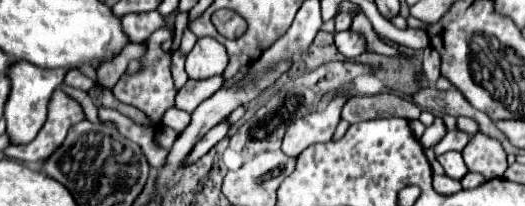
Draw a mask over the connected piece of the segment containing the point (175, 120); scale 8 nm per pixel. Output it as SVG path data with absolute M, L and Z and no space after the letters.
M171 108L171 110L167 110L165 116L163 116L163 126L169 126L169 128L173 128L175 132L181 132L181 130L187 128L189 116L191 116L189 112L183 112L183 110L179 110L179 108Z

